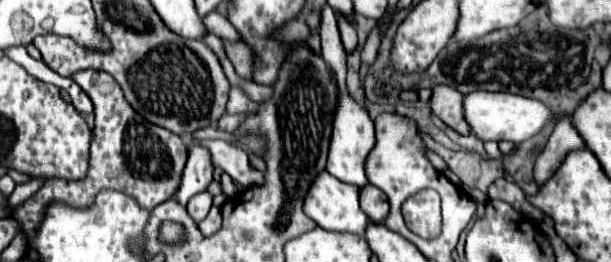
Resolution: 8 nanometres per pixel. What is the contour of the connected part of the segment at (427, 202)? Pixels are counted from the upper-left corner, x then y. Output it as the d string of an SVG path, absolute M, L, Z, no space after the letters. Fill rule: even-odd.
M428 188L408 198L402 204L402 214L414 234L422 238L440 234L440 196L436 190Z

